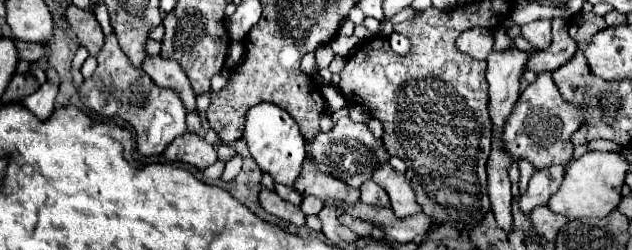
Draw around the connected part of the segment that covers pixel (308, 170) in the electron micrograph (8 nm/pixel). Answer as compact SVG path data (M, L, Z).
M307 156L301 168L299 178L295 180L295 190L301 196L317 196L321 200L333 200L339 204L355 204L359 200L359 190L353 190L351 186L345 186L341 180L335 180L329 174L321 174L311 158Z

